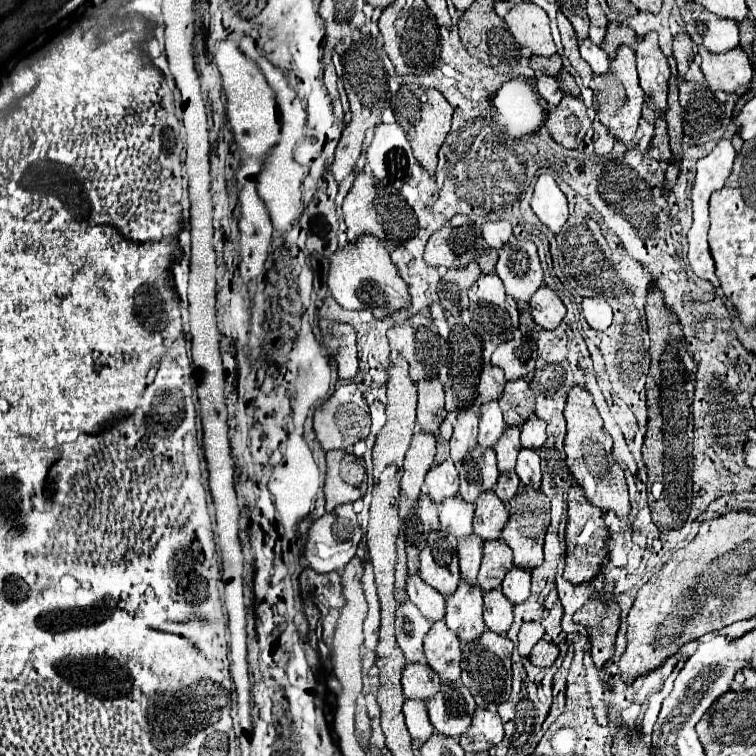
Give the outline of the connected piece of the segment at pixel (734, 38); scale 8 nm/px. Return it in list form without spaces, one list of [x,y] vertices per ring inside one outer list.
[[[687,2],[681,8],[687,34],[695,44],[703,44],[707,50],[719,54],[739,46],[739,28],[733,20],[717,18],[697,2]]]

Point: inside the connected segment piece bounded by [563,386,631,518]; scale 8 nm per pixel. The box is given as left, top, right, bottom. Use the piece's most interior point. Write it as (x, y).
(587, 444)

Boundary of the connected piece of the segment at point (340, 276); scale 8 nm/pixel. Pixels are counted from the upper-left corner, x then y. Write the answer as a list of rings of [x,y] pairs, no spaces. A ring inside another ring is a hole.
[[[365,234],[357,238],[357,242],[349,242],[345,248],[339,248],[331,258],[329,268],[329,290],[331,296],[347,310],[371,310],[373,316],[385,318],[387,314],[397,312],[403,306],[409,306],[409,288],[401,280],[395,264],[389,258],[387,248]]]

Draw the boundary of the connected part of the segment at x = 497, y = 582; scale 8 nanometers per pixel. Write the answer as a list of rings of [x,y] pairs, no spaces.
[[[501,538],[485,542],[481,570],[479,570],[479,578],[477,578],[479,588],[483,592],[499,588],[505,578],[505,572],[509,568],[513,568],[513,556],[511,556],[509,546],[505,546],[505,542],[501,542]]]

